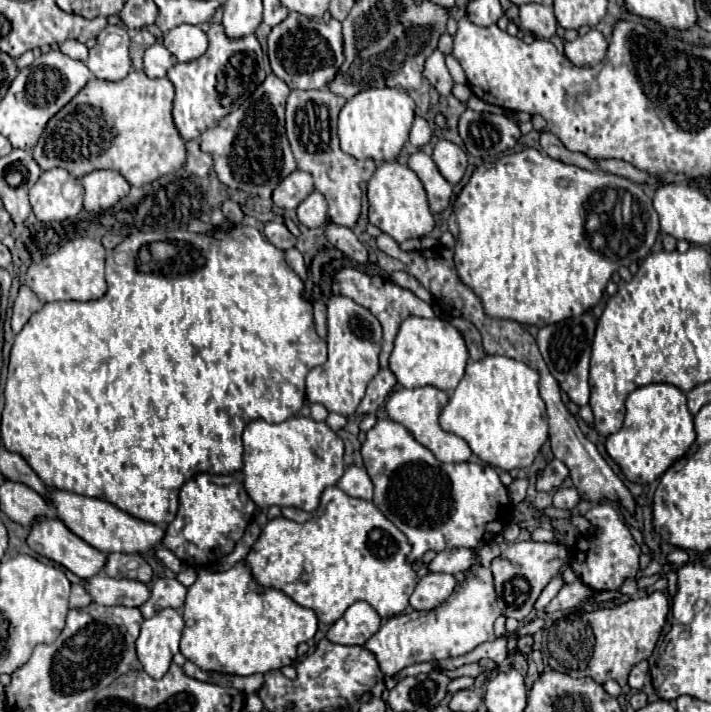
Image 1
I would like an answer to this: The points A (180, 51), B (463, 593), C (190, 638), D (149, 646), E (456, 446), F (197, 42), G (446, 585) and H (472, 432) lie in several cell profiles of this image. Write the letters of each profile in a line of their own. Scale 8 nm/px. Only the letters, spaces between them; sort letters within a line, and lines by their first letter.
A F
B
C
D
E
G
H

